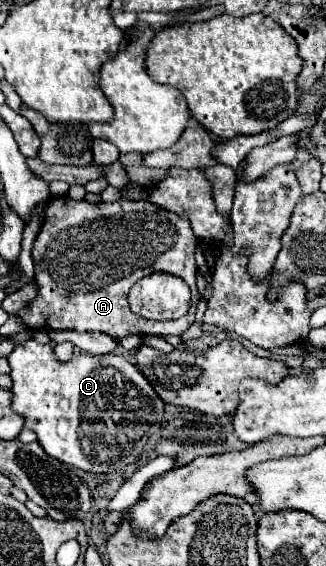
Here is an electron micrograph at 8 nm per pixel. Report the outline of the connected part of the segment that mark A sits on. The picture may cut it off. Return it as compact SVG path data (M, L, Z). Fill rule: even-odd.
M68 195L50 197L44 207L44 223L32 247L32 259L36 269L34 283L36 287L40 287L40 291L36 293L36 299L16 315L20 315L20 319L24 319L28 327L32 327L32 331L36 329L100 331L114 337L116 341L120 341L126 335L182 335L194 323L196 305L200 301L200 295L196 289L196 271L198 271L194 261L196 247L198 247L198 239L194 237L186 217L178 217L148 201L120 199L116 203L88 203L86 199L74 201ZM158 271L172 273L184 279L192 291L192 307L188 315L184 315L178 321L148 321L140 315L134 315L128 307L130 287L138 279Z

